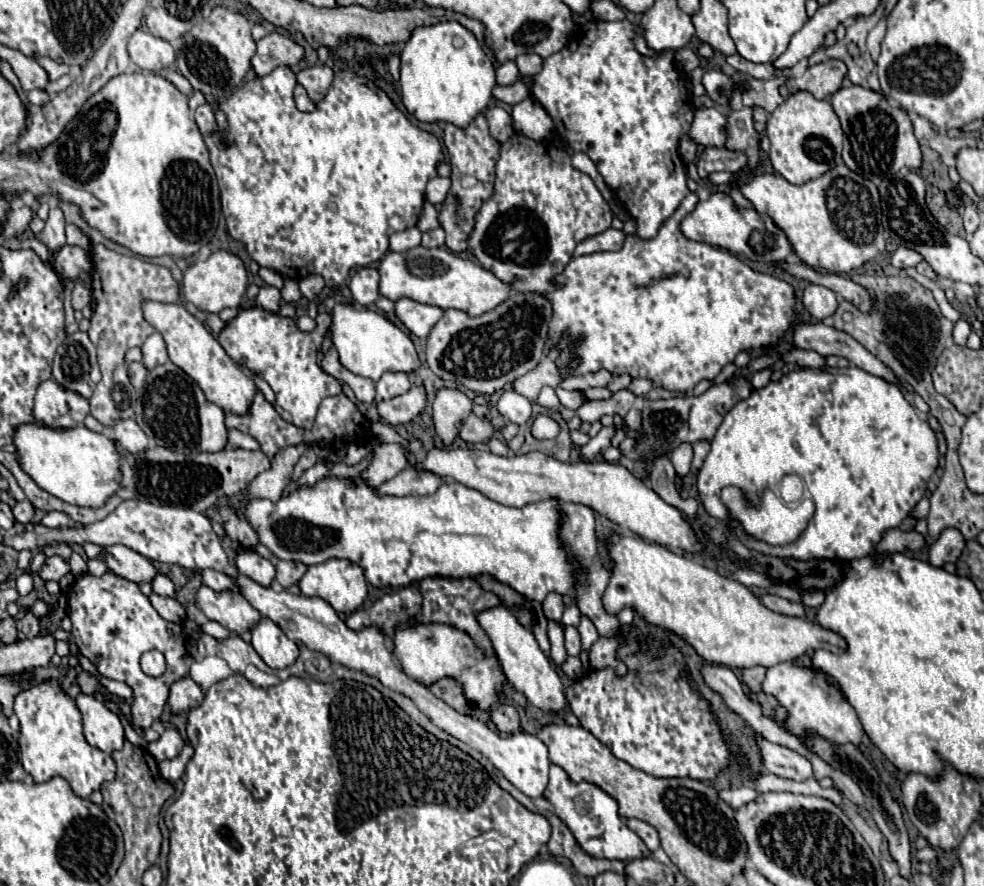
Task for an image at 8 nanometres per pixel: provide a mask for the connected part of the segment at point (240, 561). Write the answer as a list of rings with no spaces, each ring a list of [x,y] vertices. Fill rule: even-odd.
[[[240,549],[234,563],[240,569],[240,573],[252,577],[260,585],[270,585],[276,575],[274,565],[250,549]]]

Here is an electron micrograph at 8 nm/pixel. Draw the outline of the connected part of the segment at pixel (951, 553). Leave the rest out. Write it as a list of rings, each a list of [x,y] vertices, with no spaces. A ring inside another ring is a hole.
[[[944,529],[944,533],[938,537],[938,541],[930,547],[930,563],[936,567],[942,567],[944,563],[954,563],[962,549],[964,549],[966,541],[962,537],[962,533],[958,529]]]

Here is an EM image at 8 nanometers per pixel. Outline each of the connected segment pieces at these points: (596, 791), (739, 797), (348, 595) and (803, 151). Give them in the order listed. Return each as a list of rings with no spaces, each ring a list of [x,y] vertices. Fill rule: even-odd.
[[[550,765],[550,781],[544,791],[546,801],[552,803],[556,815],[562,819],[562,823],[570,829],[578,845],[592,857],[606,857],[606,859],[620,859],[620,861],[630,861],[638,857],[652,857],[644,841],[630,831],[624,821],[618,815],[618,803],[604,793],[600,787],[580,781],[574,783],[566,771],[558,765]],[[582,805],[582,809],[578,809]]]
[[[732,787],[732,789],[722,789],[718,791],[718,797],[728,803],[732,809],[738,809],[742,805],[746,805],[748,801],[754,801],[756,799],[756,789],[752,787]]]
[[[346,559],[310,565],[298,587],[306,597],[324,597],[338,613],[356,611],[368,593],[362,569]]]
[[[798,91],[790,95],[774,113],[770,113],[766,135],[770,137],[770,161],[772,167],[788,179],[792,185],[804,185],[838,163],[842,163],[842,139],[844,131],[840,127],[838,115],[834,113],[828,99],[818,101],[808,91]]]

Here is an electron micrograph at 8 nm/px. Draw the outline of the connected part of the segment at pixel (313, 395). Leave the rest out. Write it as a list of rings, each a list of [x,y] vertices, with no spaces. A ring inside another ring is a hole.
[[[248,307],[240,309],[240,313],[226,323],[218,341],[234,363],[248,367],[272,387],[276,393],[276,411],[284,421],[312,429],[320,401],[342,393],[342,385],[318,365],[318,347],[328,327],[330,313],[318,313],[318,329],[306,333],[300,331],[290,317],[270,313],[262,307]]]

